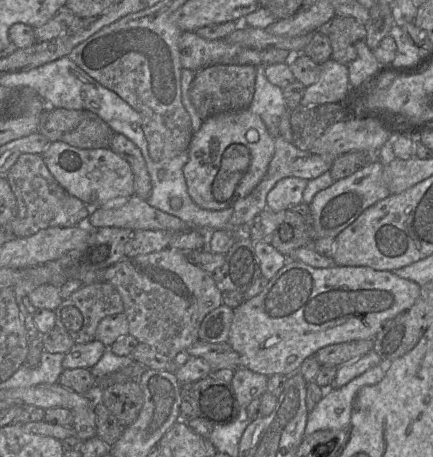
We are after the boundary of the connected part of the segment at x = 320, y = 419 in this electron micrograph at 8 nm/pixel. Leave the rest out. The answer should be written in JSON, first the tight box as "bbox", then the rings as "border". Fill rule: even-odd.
{"bbox":[304,364,386,435],"border":[[[379,364],[354,378],[341,388],[325,389],[325,394],[322,399],[308,414],[304,435],[310,435],[319,430],[349,431],[352,404],[357,392],[364,386],[379,383],[384,378],[385,373],[386,366],[384,364]]]}

